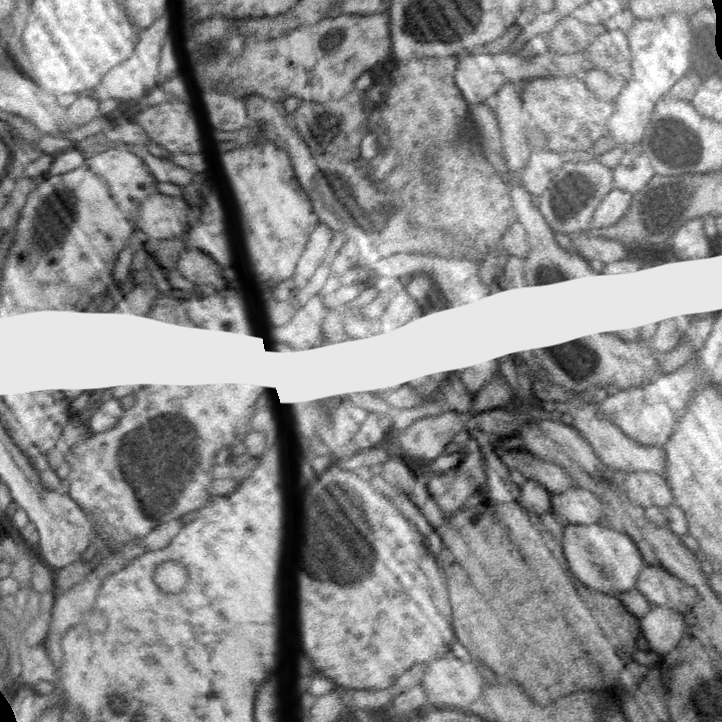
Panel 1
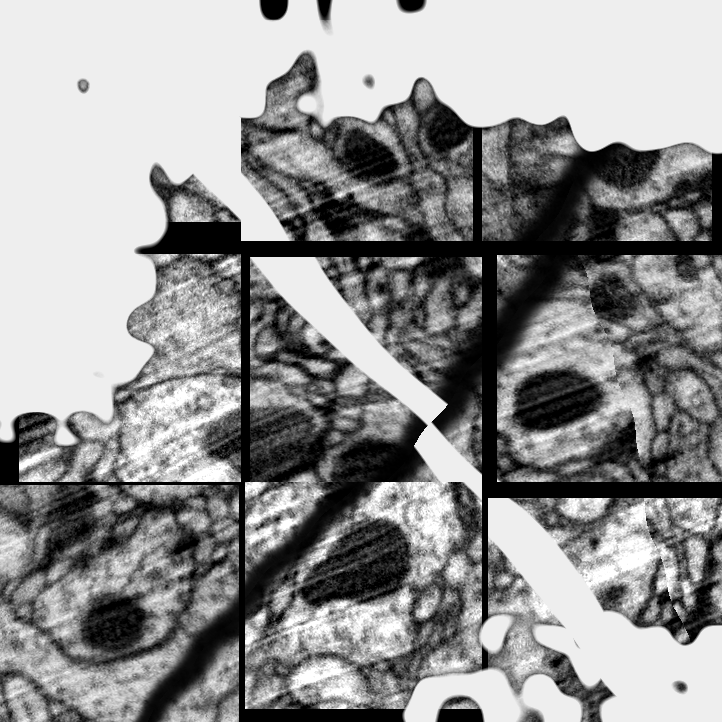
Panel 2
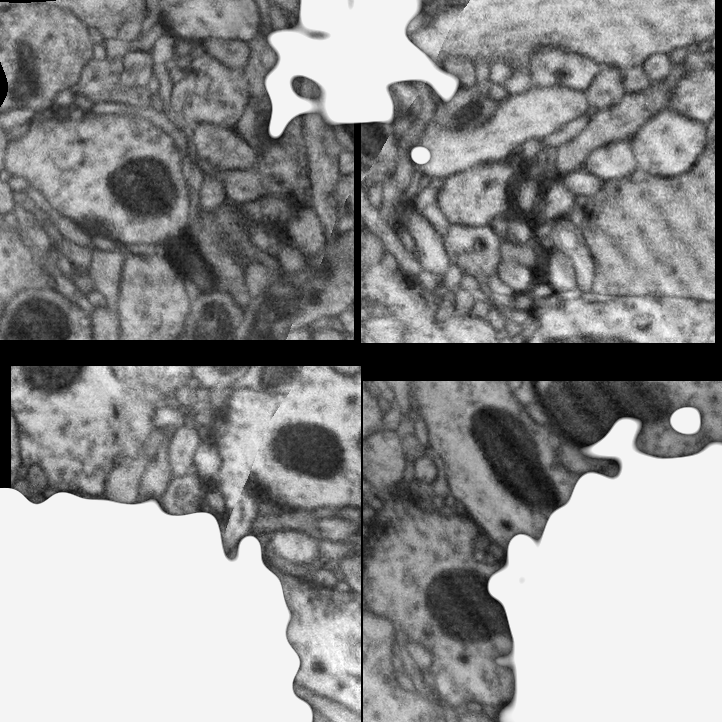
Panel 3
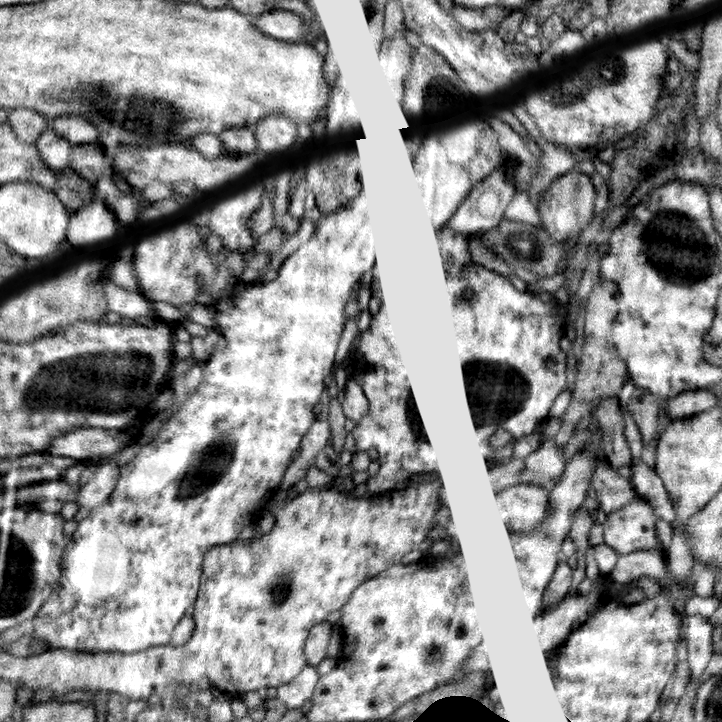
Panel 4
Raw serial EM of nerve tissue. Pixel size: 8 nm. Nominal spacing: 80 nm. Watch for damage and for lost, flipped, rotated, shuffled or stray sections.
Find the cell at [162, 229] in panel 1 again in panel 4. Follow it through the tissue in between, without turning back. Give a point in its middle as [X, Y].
[519, 509]

